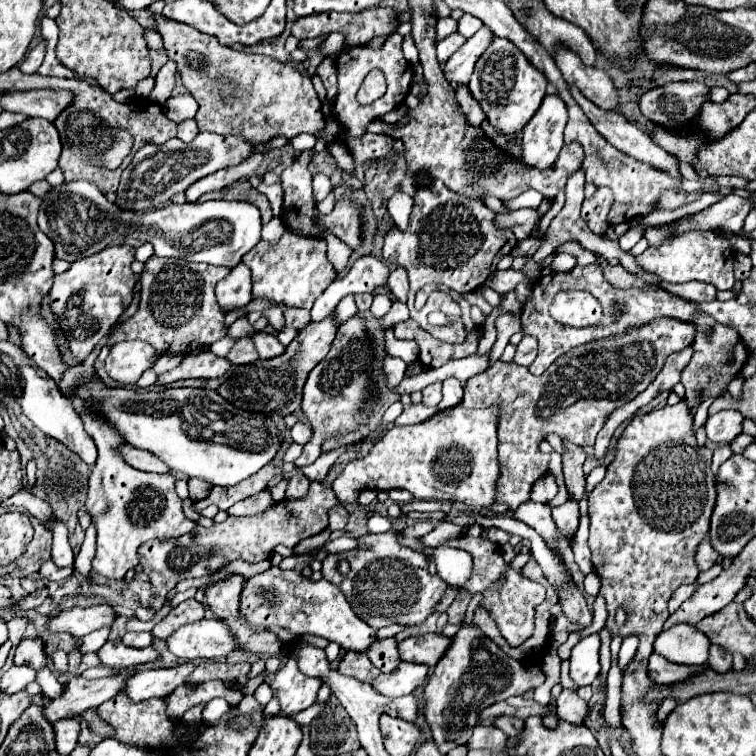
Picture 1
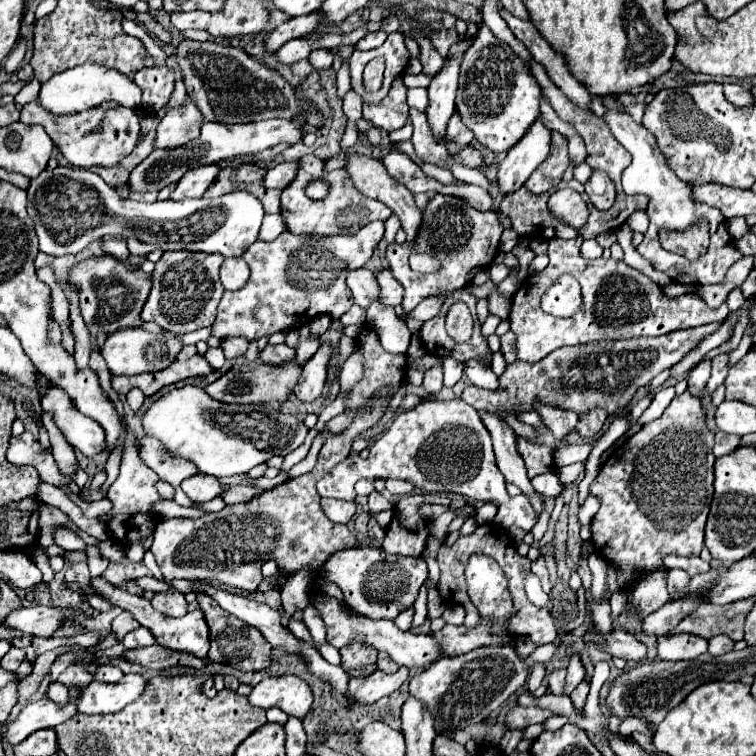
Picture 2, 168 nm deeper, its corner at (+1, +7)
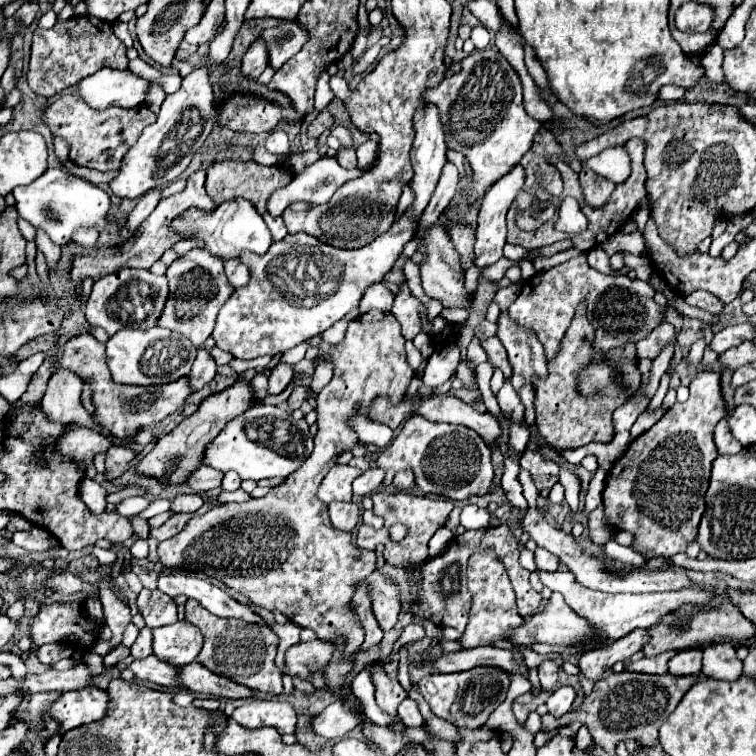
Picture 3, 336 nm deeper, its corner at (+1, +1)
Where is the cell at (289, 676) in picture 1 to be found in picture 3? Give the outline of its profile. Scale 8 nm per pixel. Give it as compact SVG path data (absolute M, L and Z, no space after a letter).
M246 700L240 708L234 710L232 720L244 728L264 728L272 726L280 734L290 734L296 730L296 712L288 702L278 700Z

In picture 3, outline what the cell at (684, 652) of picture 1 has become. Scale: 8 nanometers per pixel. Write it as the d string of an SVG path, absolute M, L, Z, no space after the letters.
M682 650L670 660L670 674L690 676L700 674L702 668L702 650Z

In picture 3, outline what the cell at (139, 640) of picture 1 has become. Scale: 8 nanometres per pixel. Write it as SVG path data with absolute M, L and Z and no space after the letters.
M142 628L136 642L134 642L134 646L132 646L132 656L136 660L140 660L140 658L146 658L150 654L152 654L152 632Z

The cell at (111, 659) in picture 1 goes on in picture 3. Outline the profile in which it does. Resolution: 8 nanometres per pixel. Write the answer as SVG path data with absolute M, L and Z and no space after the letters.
M192 662L188 666L178 668L180 670L180 682L184 688L192 690L192 692L204 692L208 696L216 696L216 698L252 698L254 692L246 686L234 684L228 678L216 676L212 672L208 672L202 664Z

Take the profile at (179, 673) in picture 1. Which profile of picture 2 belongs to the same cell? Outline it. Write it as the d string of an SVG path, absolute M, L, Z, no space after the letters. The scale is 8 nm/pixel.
M124 674L120 682L90 682L80 700L78 712L110 714L122 710L126 704L142 696L148 680L142 674Z

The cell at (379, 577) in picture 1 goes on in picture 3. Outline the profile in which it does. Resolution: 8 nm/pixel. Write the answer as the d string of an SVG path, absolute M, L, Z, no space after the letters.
M378 570L374 574L370 574L370 578L362 580L362 584L370 586L372 610L374 610L374 616L376 616L380 628L384 632L392 630L398 620L398 612L400 612L400 600L398 600L400 592L398 592L396 584Z

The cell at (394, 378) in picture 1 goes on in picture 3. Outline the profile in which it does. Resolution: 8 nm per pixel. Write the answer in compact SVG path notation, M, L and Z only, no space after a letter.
M406 342L406 352L408 352L408 364L412 366L414 372L418 372L418 366L420 366L420 362L422 362L420 352L416 350L416 346L414 346L412 342Z

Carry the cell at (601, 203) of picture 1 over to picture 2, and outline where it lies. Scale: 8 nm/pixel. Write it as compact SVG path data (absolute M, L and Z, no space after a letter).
M594 170L584 186L586 186L586 194L590 196L592 204L598 210L608 210L612 206L616 192L614 192L614 182L608 178L606 172Z

